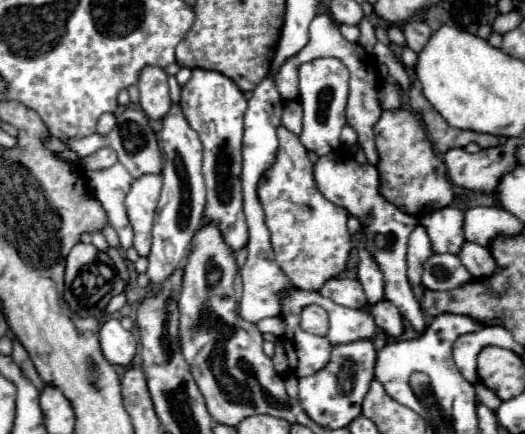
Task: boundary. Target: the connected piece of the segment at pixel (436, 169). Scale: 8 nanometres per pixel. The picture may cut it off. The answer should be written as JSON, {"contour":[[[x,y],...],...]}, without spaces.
{"contour":[[[406,109],[384,111],[380,121],[374,125],[376,149],[378,149],[378,173],[380,173],[380,195],[396,205],[402,213],[424,217],[432,211],[448,207],[454,193],[452,183],[446,177],[446,165],[436,157],[432,143],[426,137],[422,123]]]}

